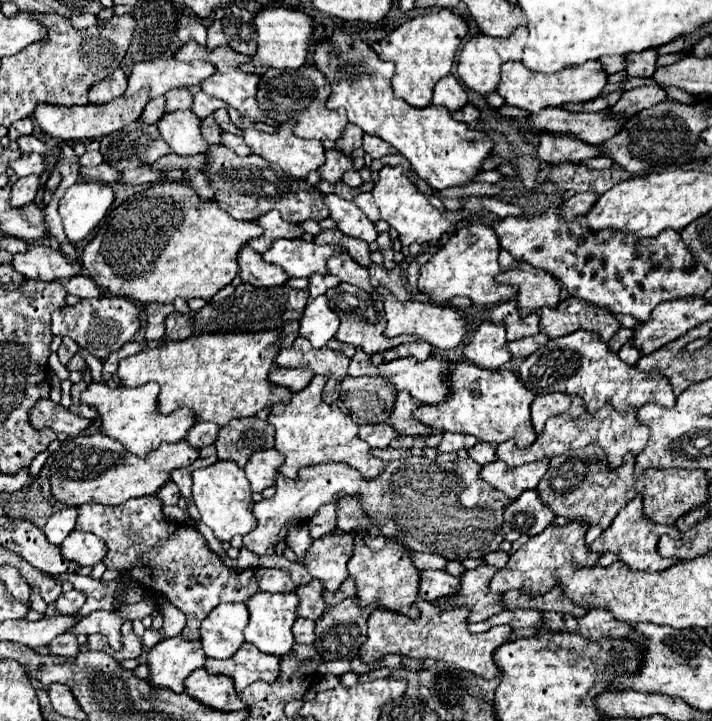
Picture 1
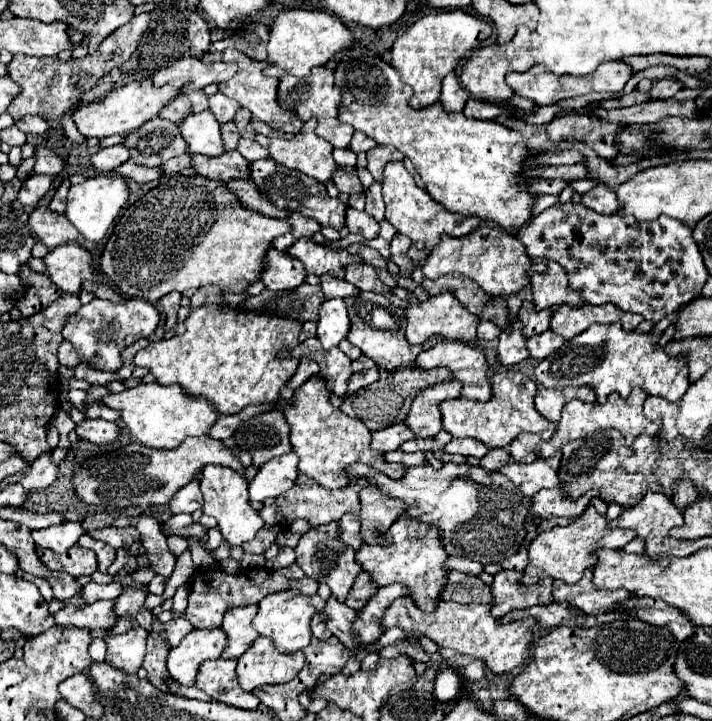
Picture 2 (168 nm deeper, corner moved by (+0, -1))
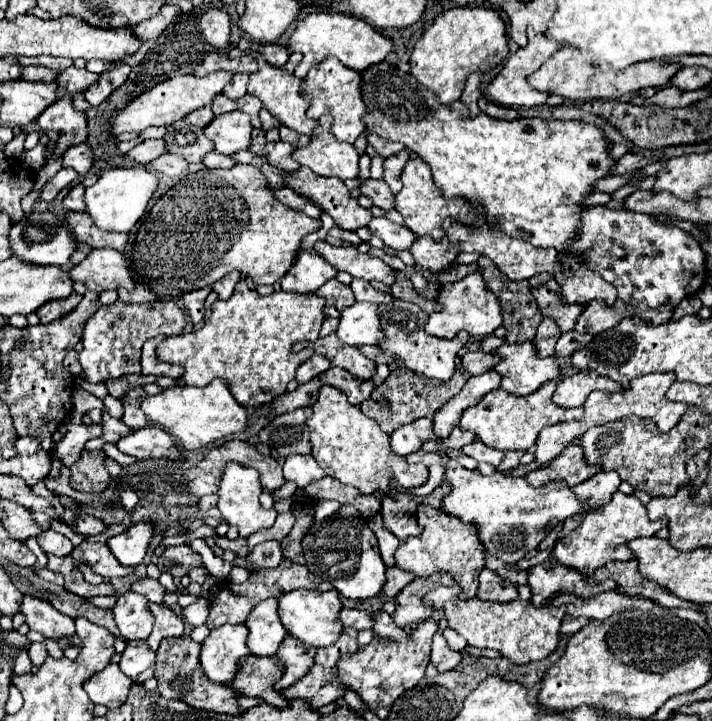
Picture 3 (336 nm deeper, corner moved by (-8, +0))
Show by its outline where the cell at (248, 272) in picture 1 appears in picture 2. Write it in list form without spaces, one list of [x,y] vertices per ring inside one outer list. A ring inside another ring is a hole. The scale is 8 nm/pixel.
[[[270,249],[268,257],[266,257],[266,271],[262,273],[262,283],[270,289],[270,291],[288,291],[288,289],[296,289],[298,285],[304,283],[306,275],[304,273],[304,265],[300,265],[300,261],[296,261],[294,257],[288,257],[288,253]]]

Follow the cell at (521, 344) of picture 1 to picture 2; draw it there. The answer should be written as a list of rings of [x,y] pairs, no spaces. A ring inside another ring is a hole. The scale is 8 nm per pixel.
[[[552,331],[528,337],[528,341],[526,341],[530,357],[536,359],[536,361],[542,361],[544,357],[548,357],[556,349],[560,349],[564,343],[566,343],[566,339],[560,337],[560,335],[556,335],[556,333],[552,333]]]

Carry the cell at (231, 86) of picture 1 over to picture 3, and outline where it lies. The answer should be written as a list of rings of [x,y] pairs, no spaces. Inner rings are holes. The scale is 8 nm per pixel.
[[[250,52],[256,60],[258,60],[258,72],[254,72],[250,76],[250,82],[248,82],[248,94],[260,98],[260,102],[264,104],[264,108],[274,116],[278,118],[284,126],[288,126],[290,130],[296,130],[298,134],[306,134],[306,136],[312,136],[314,128],[318,126],[318,120],[310,120],[306,116],[306,110],[308,110],[308,104],[304,102],[304,98],[298,94],[298,86],[300,86],[300,78],[296,78],[292,72],[288,72],[286,68],[276,68],[276,66],[270,66],[258,52]]]

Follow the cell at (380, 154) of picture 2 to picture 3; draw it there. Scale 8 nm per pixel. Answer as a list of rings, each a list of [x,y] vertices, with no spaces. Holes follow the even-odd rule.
[[[402,150],[396,156],[388,156],[384,160],[384,182],[390,186],[390,190],[396,194],[402,188],[402,180],[400,180],[400,172],[404,168],[404,164],[410,160],[410,150]]]

